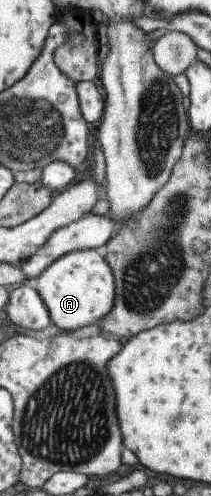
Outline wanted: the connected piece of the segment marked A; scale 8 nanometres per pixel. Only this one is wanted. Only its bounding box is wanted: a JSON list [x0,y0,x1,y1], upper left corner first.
[33,249,114,331]

